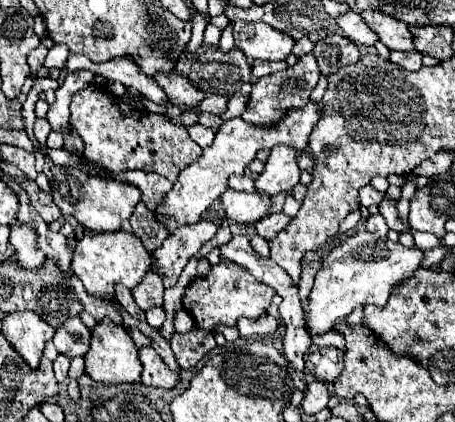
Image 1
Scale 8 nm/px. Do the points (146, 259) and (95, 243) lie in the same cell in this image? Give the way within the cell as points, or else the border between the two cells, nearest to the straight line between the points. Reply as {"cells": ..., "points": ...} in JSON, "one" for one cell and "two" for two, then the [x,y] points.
{"cells":"one","points":[[112,256]]}

